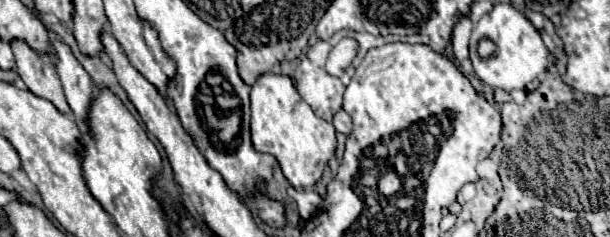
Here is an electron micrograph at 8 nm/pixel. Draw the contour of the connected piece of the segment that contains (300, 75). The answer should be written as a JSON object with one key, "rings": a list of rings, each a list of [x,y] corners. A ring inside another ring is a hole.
{"rings":[[[341,30],[341,32],[337,32],[337,34],[335,34],[333,38],[329,38],[329,40],[317,40],[317,42],[307,50],[307,54],[301,58],[301,62],[299,62],[297,70],[295,70],[295,86],[297,86],[297,90],[299,90],[299,94],[301,94],[301,98],[311,106],[311,110],[313,110],[319,118],[331,120],[331,118],[335,116],[335,112],[341,110],[343,92],[345,92],[345,88],[347,88],[349,78],[353,76],[355,66],[361,62],[361,58],[367,54],[367,50],[373,48],[373,46],[379,46],[379,44],[375,42],[375,36],[371,36],[371,34],[367,34],[367,32],[359,34],[359,32],[353,32],[353,30]],[[345,36],[351,36],[351,38],[355,38],[355,40],[359,42],[359,54],[357,54],[355,62],[349,66],[349,70],[345,72],[345,76],[335,78],[335,76],[329,76],[329,74],[325,72],[325,60],[327,60],[327,54],[331,52],[331,48],[333,48],[341,38],[345,38]]]}

